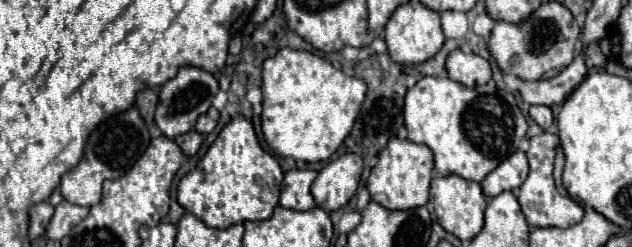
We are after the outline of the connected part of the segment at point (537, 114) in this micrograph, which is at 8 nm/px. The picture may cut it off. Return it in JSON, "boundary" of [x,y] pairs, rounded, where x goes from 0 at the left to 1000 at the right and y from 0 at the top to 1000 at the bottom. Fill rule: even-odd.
{"boundary":[[[842,425],[839,433],[839,474],[864,530],[873,490],[877,490],[877,457],[873,457],[873,433],[864,433],[864,425]]]}

